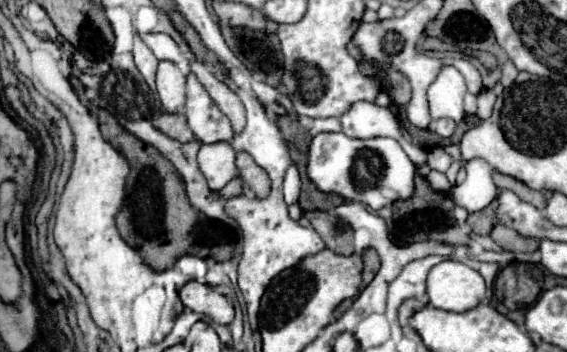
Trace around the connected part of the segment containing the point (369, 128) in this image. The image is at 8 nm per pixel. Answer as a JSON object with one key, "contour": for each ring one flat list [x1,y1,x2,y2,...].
{"contour":[[358,101,356,105,352,105,348,113,344,113,344,117,340,117,340,121,342,121,342,133,346,133,348,137,354,139,392,137,400,141,404,151,412,157,412,143,408,143,402,137,400,123,388,107,380,107,368,101]]}

